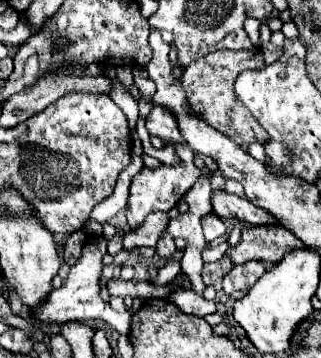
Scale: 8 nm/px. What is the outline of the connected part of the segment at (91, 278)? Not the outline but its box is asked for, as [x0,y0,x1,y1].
[31,236,131,334]

